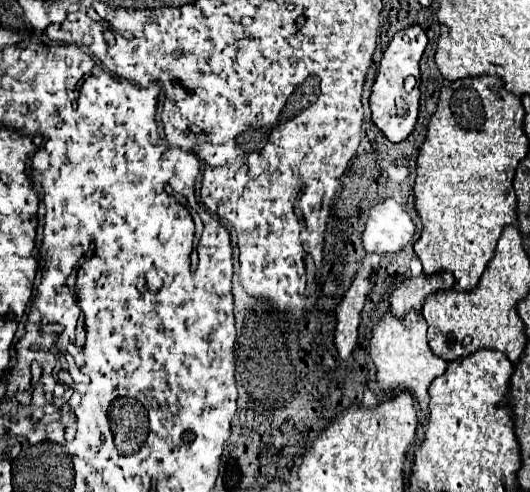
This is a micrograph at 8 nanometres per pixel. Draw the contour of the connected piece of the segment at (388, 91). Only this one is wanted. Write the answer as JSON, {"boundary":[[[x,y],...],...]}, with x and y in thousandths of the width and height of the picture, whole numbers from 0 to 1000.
{"boundary":[[[775,51],[760,63],[749,63],[745,75],[734,83],[730,100],[723,104],[708,169],[700,177],[700,230],[704,230],[704,250],[711,262],[738,287],[738,291],[757,291],[783,258],[787,246],[787,226],[791,226],[791,181],[783,177],[775,189],[764,185],[760,165],[768,152],[791,152],[791,120],[802,104],[806,75],[802,63],[791,51]]]}

